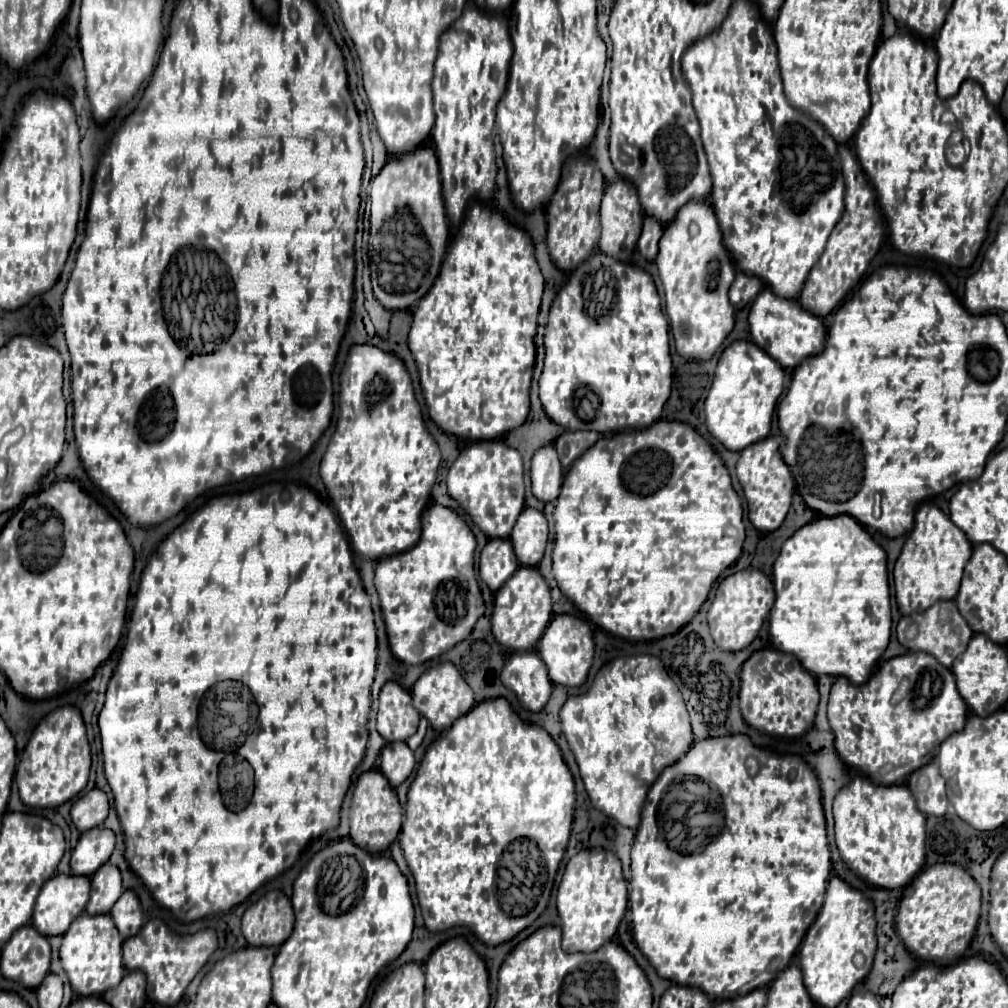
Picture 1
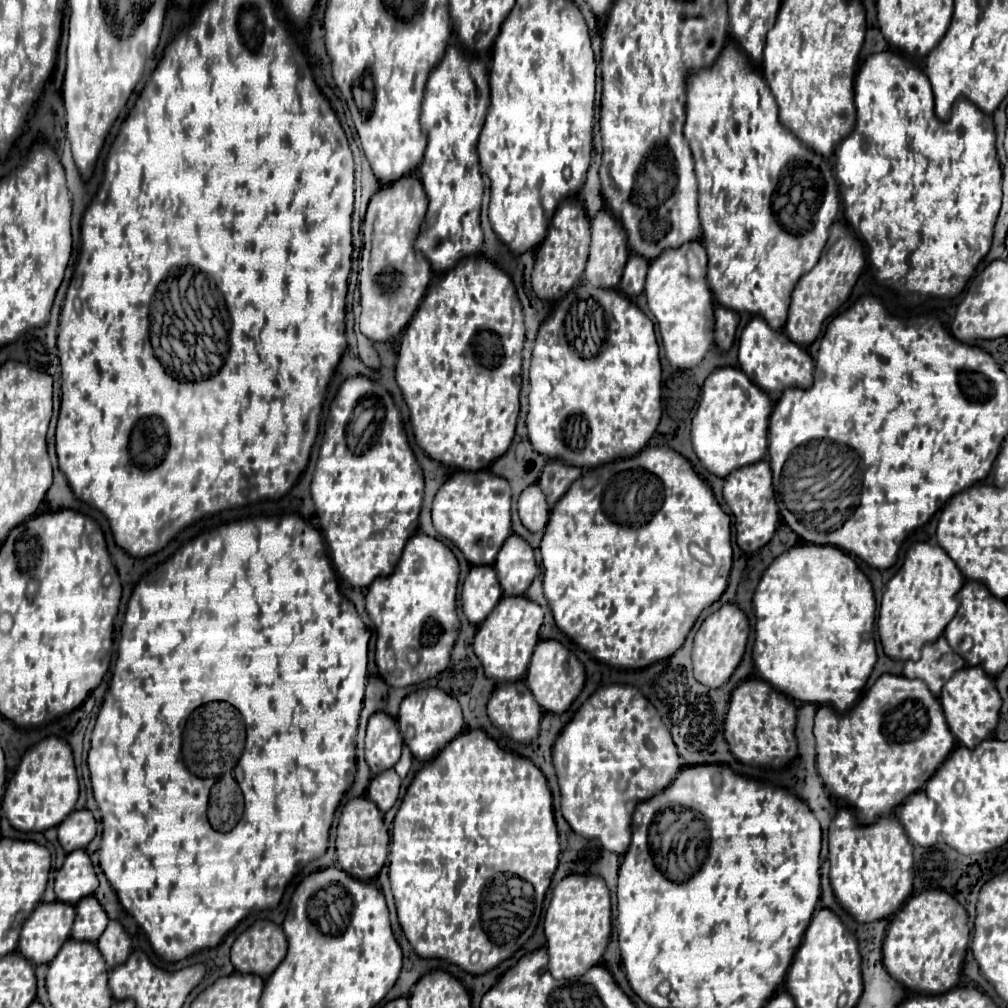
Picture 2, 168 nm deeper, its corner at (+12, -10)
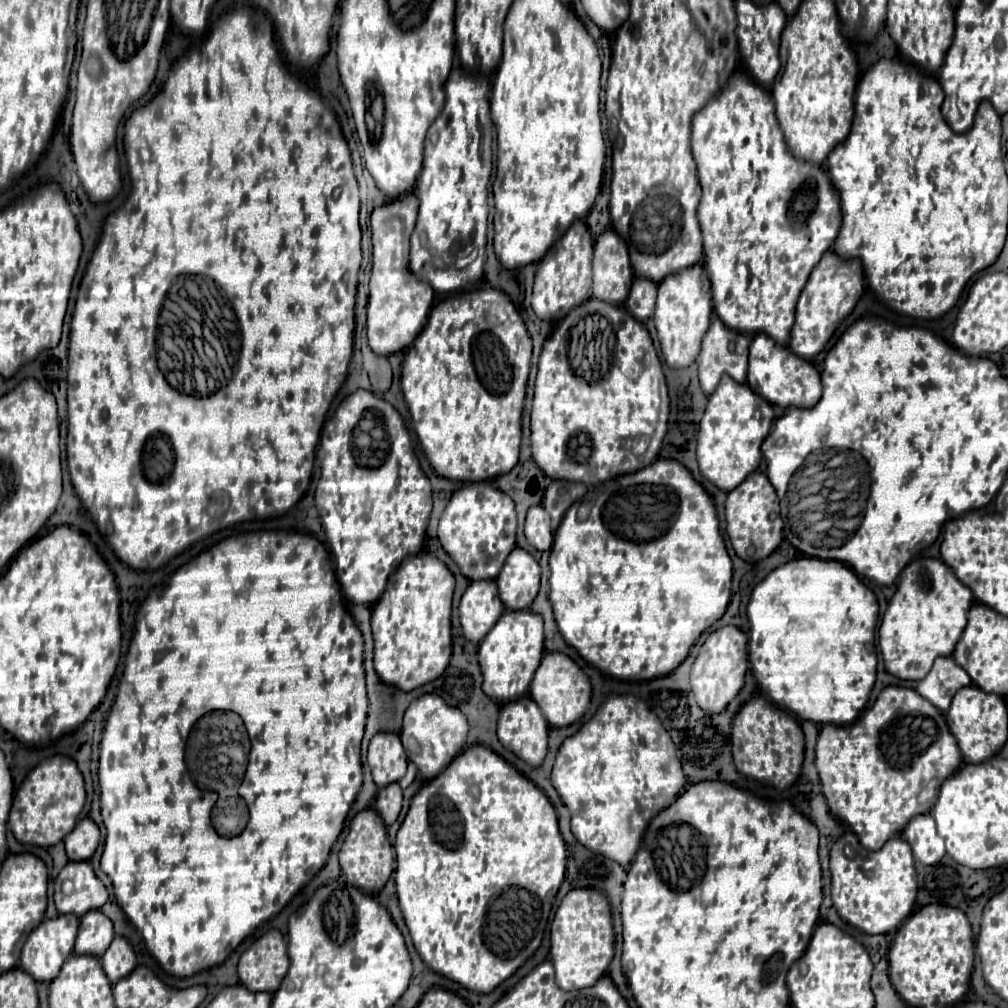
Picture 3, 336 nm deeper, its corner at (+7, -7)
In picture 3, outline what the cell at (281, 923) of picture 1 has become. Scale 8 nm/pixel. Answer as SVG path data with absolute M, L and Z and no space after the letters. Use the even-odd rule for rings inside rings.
M277 929L267 931L239 959L239 979L253 993L275 993L287 971L287 943Z

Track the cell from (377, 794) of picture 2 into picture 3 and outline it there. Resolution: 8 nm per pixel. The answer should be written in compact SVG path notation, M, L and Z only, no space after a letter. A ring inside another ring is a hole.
M397 783L387 785L385 789L379 791L375 799L375 811L381 815L385 825L393 825L401 813L403 807L403 793Z

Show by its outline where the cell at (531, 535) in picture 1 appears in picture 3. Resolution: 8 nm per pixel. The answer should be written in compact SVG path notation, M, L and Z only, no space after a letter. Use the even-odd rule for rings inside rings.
M513 549L495 579L503 605L507 609L529 609L539 593L539 577L537 561L527 551Z

